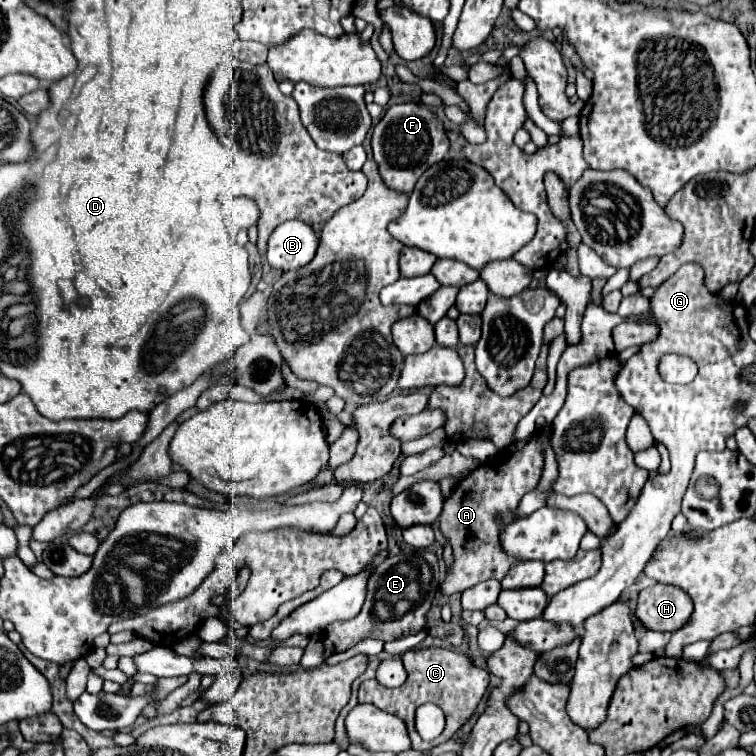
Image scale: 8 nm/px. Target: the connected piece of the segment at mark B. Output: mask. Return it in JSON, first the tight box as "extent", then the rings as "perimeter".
{"extent":[266,222,318,270],"perimeter":[[[284,222],[268,240],[266,260],[274,270],[296,270],[306,266],[318,250],[318,236],[312,226],[300,222]]]}

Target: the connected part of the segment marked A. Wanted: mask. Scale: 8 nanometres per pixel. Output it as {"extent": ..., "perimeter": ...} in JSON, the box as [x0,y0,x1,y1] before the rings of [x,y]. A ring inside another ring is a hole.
{"extent":[440,432,548,596],"perimeter":[[[534,432],[530,438],[516,440],[506,450],[492,456],[486,464],[482,462],[472,476],[458,482],[452,496],[446,500],[442,516],[440,516],[440,530],[446,540],[450,540],[454,548],[454,564],[446,572],[444,582],[440,584],[440,594],[452,596],[456,592],[464,592],[466,588],[476,586],[478,582],[502,576],[516,564],[516,558],[510,558],[502,552],[498,534],[504,524],[510,522],[508,512],[514,510],[520,498],[536,490],[544,470],[544,442],[548,440],[548,432]],[[496,512],[504,512],[506,518],[496,520]]]}

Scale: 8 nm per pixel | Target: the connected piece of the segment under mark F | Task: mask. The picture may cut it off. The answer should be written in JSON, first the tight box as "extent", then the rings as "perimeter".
{"extent":[372,104,450,194],"perimeter":[[[398,104],[390,106],[384,118],[374,126],[372,134],[372,150],[374,162],[378,164],[378,172],[384,184],[396,192],[410,194],[416,180],[428,170],[432,164],[440,162],[450,148],[450,140],[444,132],[440,118],[430,112],[424,104]]]}

